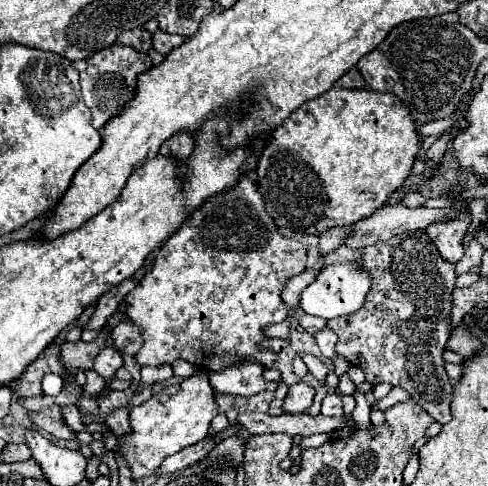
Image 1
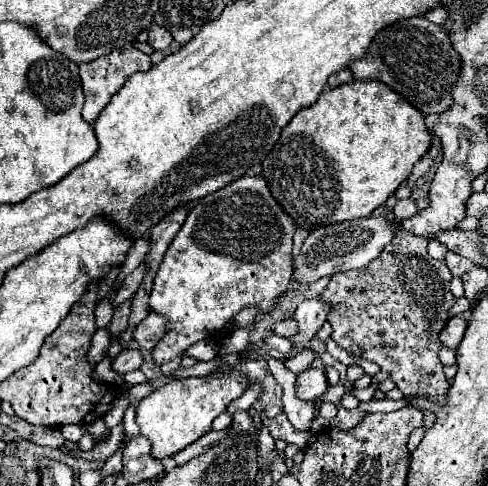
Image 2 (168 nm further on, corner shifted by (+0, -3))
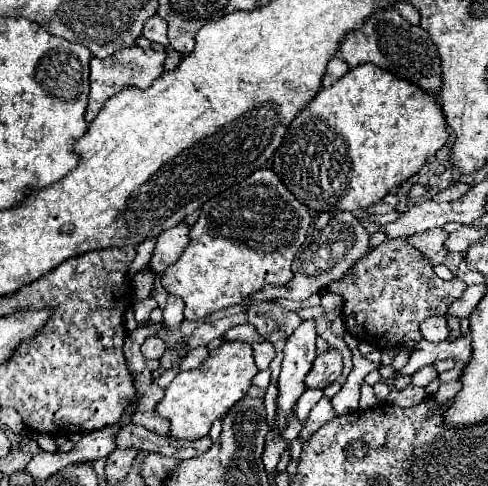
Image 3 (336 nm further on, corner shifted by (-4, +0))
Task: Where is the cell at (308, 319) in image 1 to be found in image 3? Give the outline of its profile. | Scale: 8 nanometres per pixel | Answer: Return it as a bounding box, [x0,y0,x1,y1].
[246,301,302,343]

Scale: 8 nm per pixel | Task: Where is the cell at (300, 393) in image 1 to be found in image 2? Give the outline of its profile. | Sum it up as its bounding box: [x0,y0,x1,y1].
[296,370,326,400]

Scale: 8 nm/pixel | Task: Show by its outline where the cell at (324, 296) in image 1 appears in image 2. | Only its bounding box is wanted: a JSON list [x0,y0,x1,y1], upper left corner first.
[290,298,332,356]

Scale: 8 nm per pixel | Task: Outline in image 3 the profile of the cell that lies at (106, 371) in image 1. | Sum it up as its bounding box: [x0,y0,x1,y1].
[142,335,166,359]

